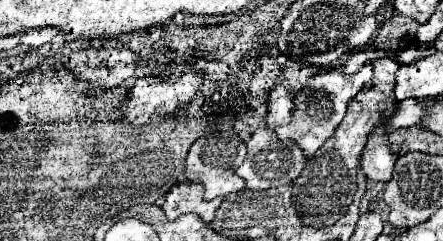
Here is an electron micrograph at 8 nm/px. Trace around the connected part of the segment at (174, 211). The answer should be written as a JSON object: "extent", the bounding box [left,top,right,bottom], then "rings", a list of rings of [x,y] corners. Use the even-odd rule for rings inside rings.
{"extent":[162,181,224,223],"rings":[[[184,181],[184,183],[178,183],[170,189],[162,209],[164,209],[164,213],[170,221],[178,219],[184,213],[196,213],[204,223],[212,223],[218,207],[222,205],[222,201],[224,201],[224,197],[204,201],[202,187]]]}

